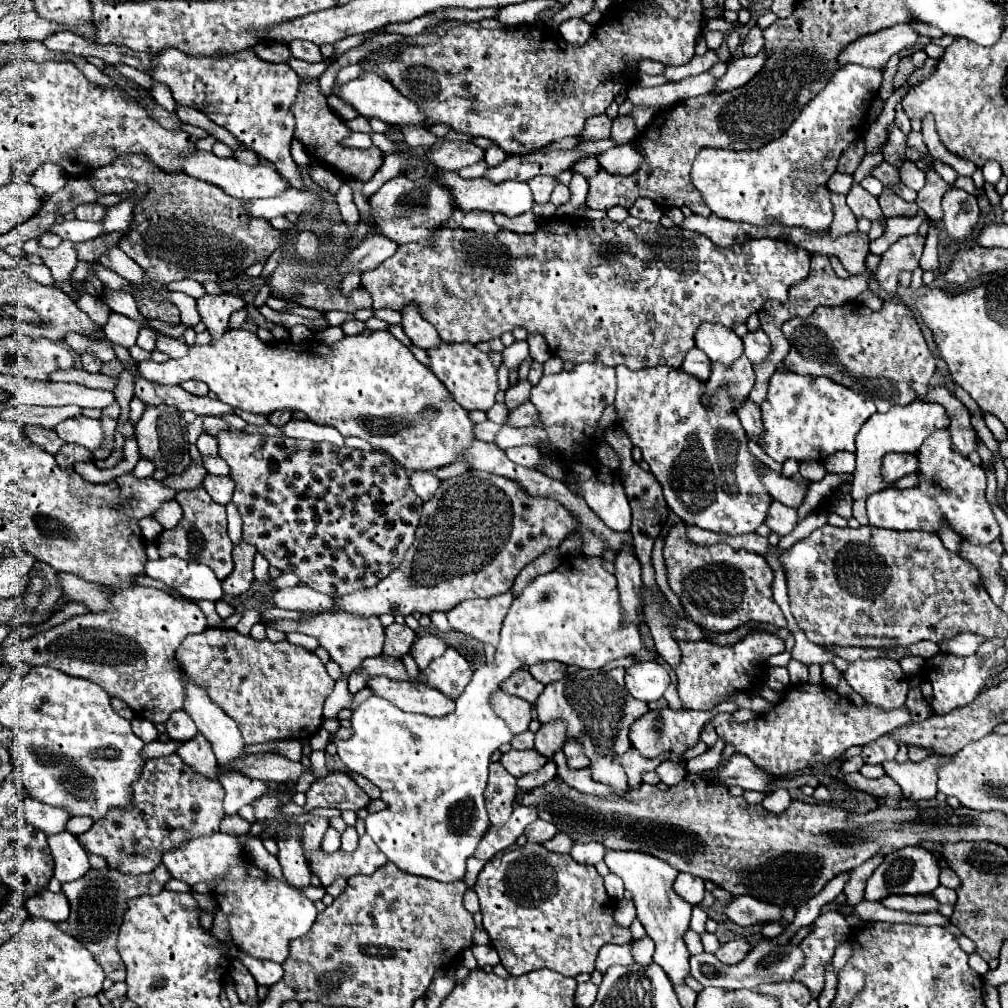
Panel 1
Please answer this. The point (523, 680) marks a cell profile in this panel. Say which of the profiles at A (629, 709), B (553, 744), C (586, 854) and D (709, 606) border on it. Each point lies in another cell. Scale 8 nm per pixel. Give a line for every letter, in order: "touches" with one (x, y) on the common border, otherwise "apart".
A: touches (539, 694)
B: apart
C: apart
D: apart

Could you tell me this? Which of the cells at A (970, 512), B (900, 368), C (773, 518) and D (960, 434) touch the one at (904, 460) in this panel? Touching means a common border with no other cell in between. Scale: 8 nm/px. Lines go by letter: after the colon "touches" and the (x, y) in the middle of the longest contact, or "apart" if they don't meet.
A: touches (917, 462)
B: apart
C: apart
D: apart

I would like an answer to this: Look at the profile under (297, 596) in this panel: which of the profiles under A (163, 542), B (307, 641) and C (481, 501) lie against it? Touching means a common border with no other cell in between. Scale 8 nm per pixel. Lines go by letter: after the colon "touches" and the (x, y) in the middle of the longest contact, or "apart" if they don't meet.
A: apart
B: apart
C: touches (334, 604)

